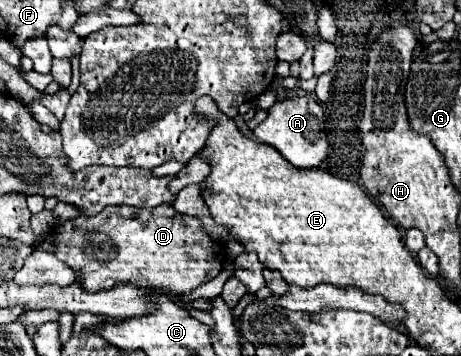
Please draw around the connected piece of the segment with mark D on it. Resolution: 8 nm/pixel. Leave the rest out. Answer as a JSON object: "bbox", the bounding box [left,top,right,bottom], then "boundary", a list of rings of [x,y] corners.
{"bbox":[48,204,224,294],"boundary":[[[160,204],[154,208],[134,208],[134,206],[108,206],[94,216],[80,216],[76,220],[66,220],[56,225],[48,234],[54,244],[54,254],[58,260],[66,262],[78,276],[78,284],[86,292],[98,292],[114,288],[116,284],[134,284],[138,288],[162,290],[170,294],[186,294],[196,286],[218,276],[224,264],[224,246],[208,234],[202,232],[202,226],[196,218],[178,214],[172,204]]]}

